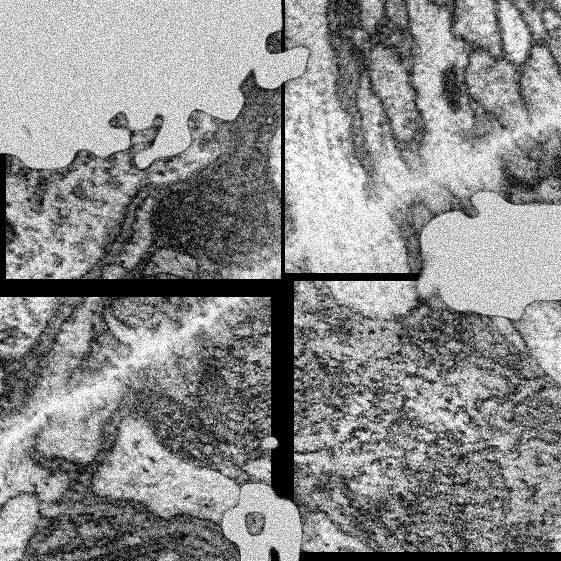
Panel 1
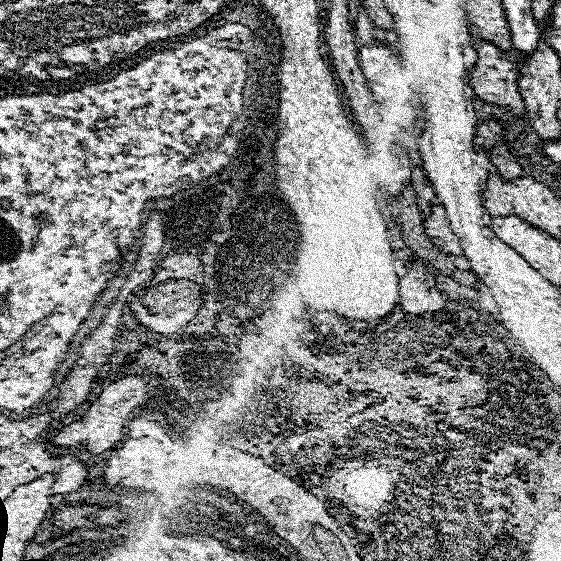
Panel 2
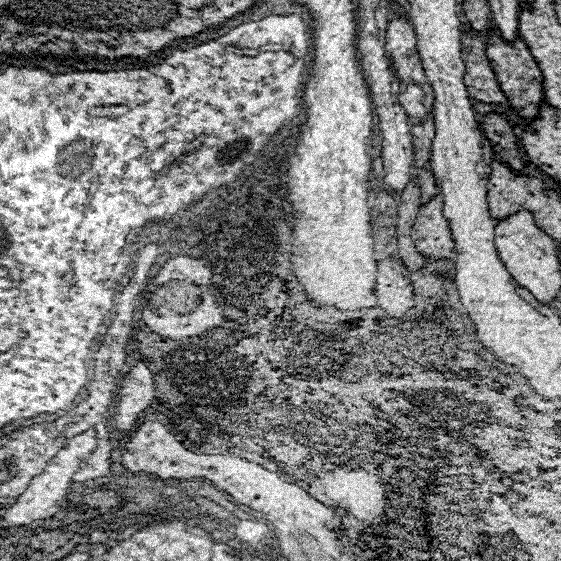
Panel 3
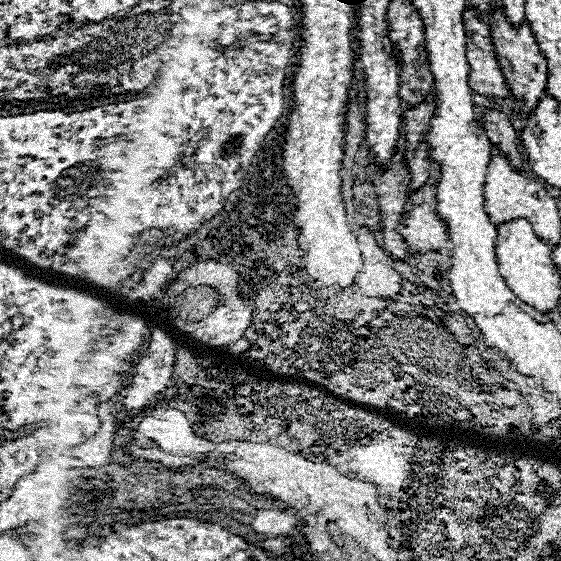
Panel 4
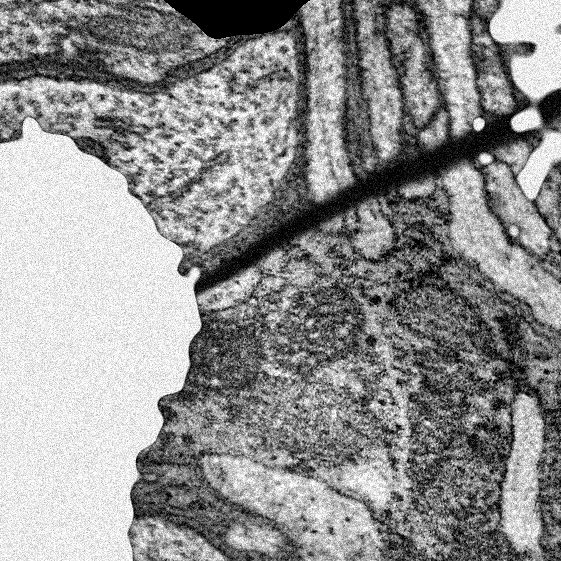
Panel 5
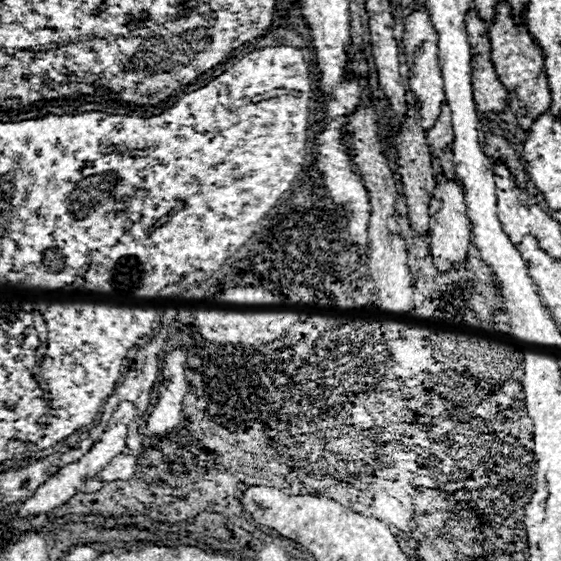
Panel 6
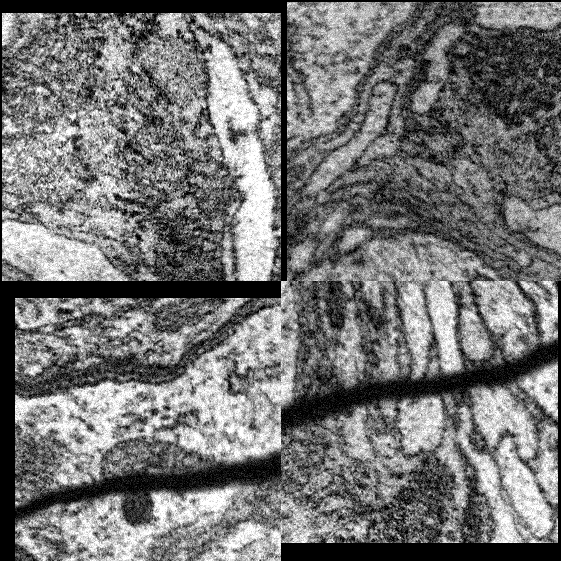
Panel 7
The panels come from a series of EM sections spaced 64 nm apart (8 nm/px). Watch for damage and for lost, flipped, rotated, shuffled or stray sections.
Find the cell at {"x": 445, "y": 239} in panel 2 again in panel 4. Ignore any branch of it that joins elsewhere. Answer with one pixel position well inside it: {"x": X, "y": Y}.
{"x": 420, "y": 228}

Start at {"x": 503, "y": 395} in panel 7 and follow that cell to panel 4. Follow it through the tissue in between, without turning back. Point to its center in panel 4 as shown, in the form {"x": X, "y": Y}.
{"x": 510, "y": 195}

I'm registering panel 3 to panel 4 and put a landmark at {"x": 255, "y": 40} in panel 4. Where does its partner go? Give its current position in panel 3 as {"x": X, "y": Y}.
{"x": 276, "y": 51}

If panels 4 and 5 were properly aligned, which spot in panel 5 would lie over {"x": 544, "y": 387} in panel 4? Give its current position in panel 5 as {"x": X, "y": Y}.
{"x": 560, "y": 348}

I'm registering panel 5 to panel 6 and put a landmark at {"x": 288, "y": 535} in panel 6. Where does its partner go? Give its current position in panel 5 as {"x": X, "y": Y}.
{"x": 261, "y": 511}

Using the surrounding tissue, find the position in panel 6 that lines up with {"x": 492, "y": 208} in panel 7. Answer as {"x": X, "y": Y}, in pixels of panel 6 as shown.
{"x": 239, "y": 504}

